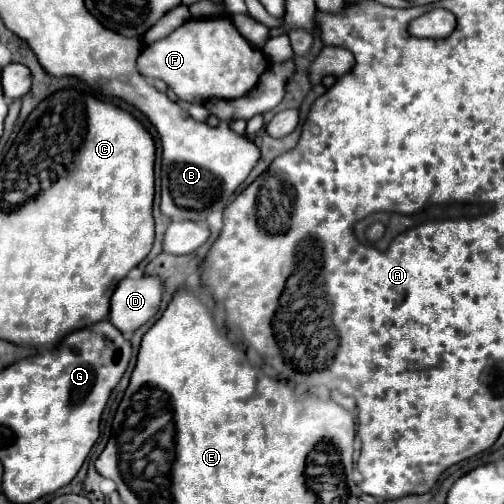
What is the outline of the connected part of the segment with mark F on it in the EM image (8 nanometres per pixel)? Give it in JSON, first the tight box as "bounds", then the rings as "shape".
{"bounds":[137,16,267,102],"shape":[[[217,16],[217,18],[201,18],[201,20],[187,20],[177,30],[173,30],[169,36],[151,42],[137,58],[137,68],[141,76],[147,80],[163,80],[169,90],[181,100],[181,102],[195,102],[195,100],[235,100],[245,96],[259,80],[259,76],[267,70],[267,58],[263,52],[255,46],[251,46],[231,24],[229,16]]]}

